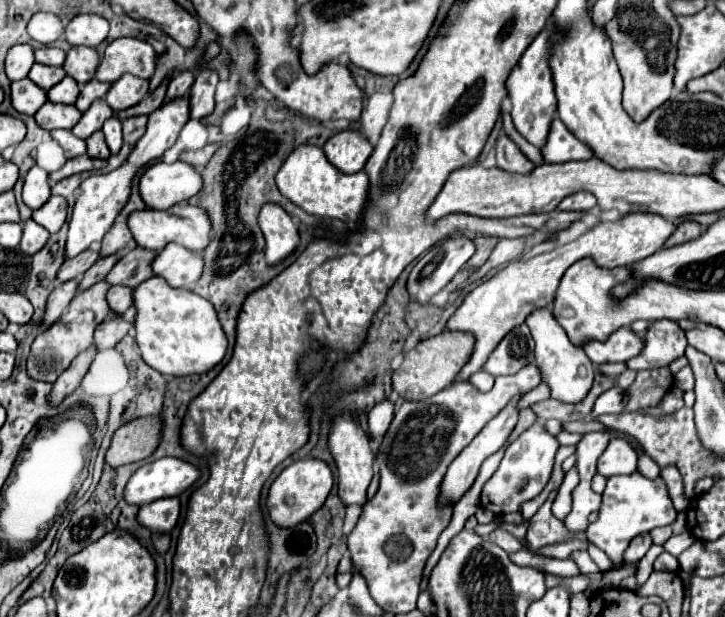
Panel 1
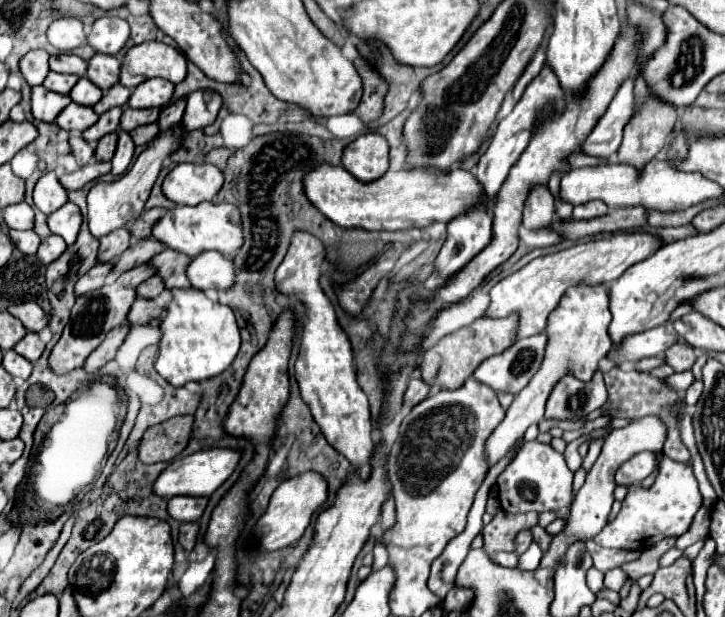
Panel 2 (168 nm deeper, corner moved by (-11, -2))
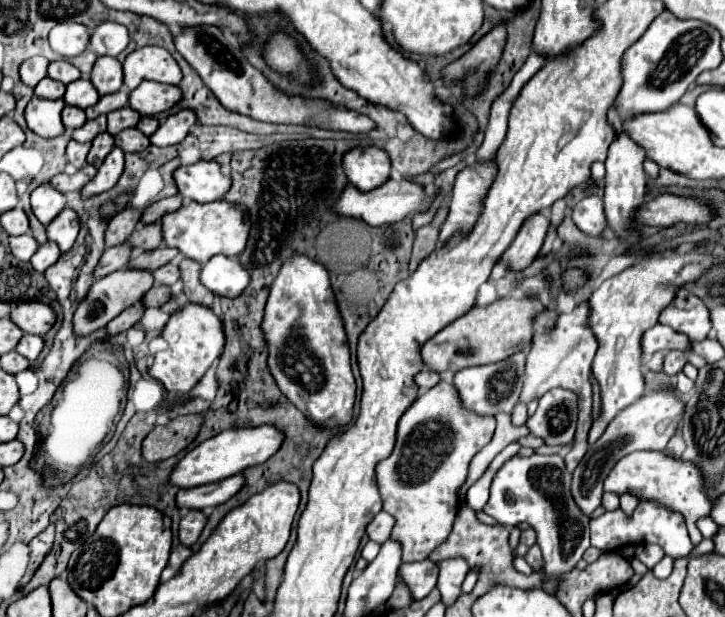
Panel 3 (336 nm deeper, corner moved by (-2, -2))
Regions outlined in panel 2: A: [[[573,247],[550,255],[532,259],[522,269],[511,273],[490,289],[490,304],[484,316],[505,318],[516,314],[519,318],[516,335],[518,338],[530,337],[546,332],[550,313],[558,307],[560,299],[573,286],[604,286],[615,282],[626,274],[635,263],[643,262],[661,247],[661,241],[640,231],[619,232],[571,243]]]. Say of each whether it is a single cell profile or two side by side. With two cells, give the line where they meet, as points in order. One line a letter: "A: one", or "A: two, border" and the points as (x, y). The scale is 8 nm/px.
A: one

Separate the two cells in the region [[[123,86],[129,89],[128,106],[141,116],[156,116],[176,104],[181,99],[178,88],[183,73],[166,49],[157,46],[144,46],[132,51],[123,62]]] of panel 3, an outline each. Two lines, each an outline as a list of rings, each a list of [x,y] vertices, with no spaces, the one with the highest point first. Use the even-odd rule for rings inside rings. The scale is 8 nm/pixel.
[[[144,46],[132,51],[123,62],[123,86],[131,92],[144,80],[179,85],[183,73],[166,49]]]
[[[144,80],[130,92],[128,106],[141,116],[156,116],[173,107],[180,99],[181,92],[177,85]]]

